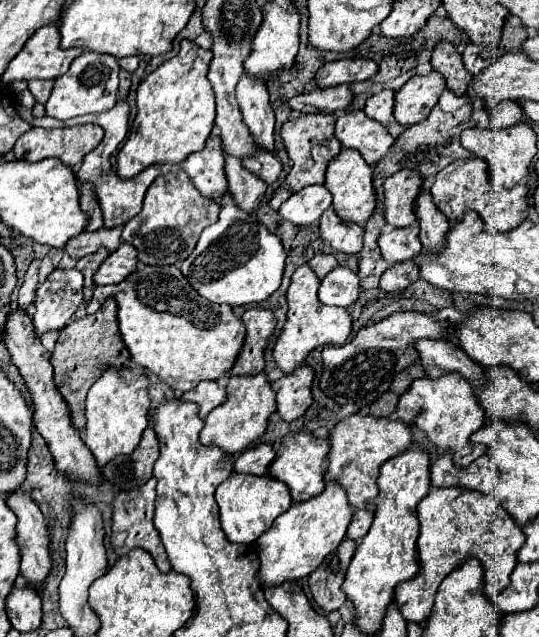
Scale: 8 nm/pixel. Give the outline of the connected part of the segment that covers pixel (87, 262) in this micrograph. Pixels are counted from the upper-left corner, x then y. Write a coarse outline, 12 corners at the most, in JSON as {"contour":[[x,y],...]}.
{"contour":[[110,250],[80,258],[76,268],[84,274],[84,300],[92,298],[94,272]]}

